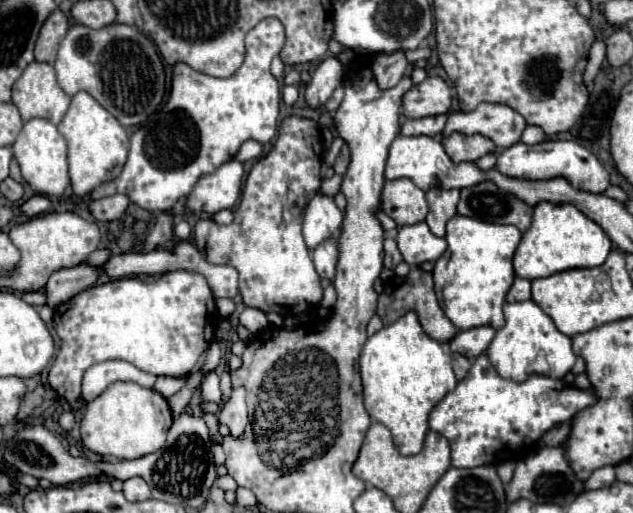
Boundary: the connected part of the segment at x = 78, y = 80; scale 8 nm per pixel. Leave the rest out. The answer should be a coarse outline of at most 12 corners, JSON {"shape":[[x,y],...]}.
{"shape":[[71,26],[57,82],[89,92],[123,126],[165,96],[139,28]]}

